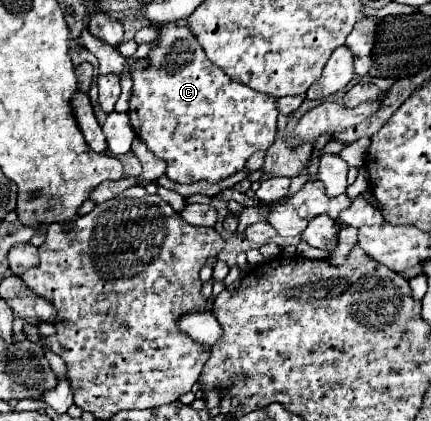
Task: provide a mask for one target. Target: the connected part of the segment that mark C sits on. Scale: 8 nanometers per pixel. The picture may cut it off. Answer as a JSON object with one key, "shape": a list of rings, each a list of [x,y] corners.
{"shape":[[[169,22],[169,24],[159,24],[157,30],[159,30],[159,36],[157,36],[157,40],[151,42],[153,50],[149,52],[149,56],[143,58],[143,60],[137,60],[137,64],[131,68],[131,76],[133,76],[133,94],[131,94],[131,102],[129,102],[129,120],[131,120],[131,126],[133,126],[135,134],[137,134],[137,138],[143,140],[147,144],[147,148],[155,156],[159,156],[161,160],[167,162],[167,176],[173,182],[193,184],[193,182],[199,182],[199,180],[207,180],[207,182],[217,184],[217,182],[233,176],[235,172],[243,170],[245,168],[245,162],[249,160],[249,156],[253,152],[267,150],[273,144],[275,132],[277,132],[277,114],[279,114],[279,110],[277,110],[277,98],[267,96],[263,92],[257,92],[257,90],[253,90],[253,88],[249,88],[245,84],[239,84],[235,80],[231,80],[227,74],[223,74],[223,70],[219,66],[215,66],[215,64],[211,64],[207,60],[207,56],[203,54],[201,44],[195,40],[193,32],[187,26],[177,26],[175,22]]]}

